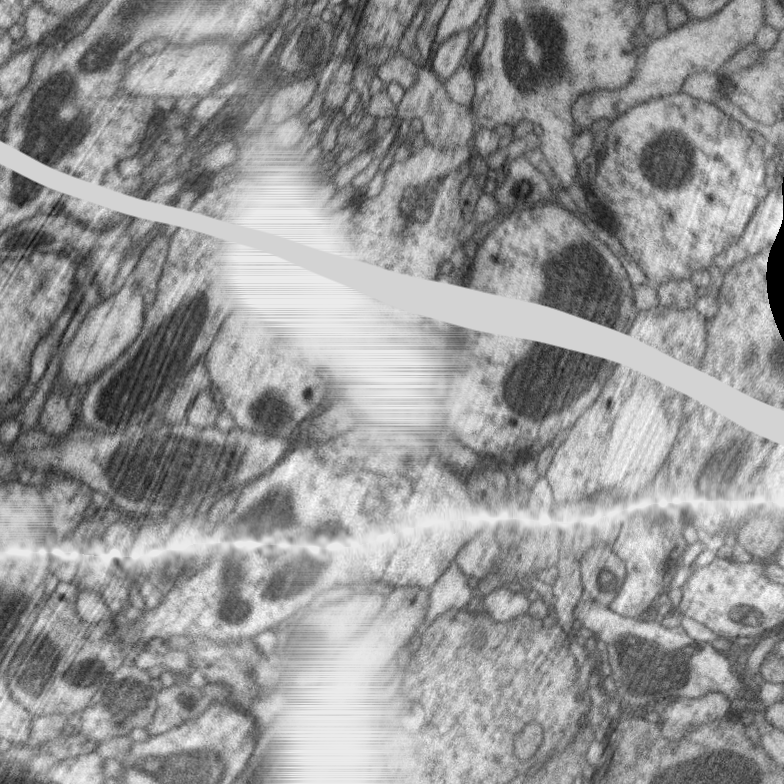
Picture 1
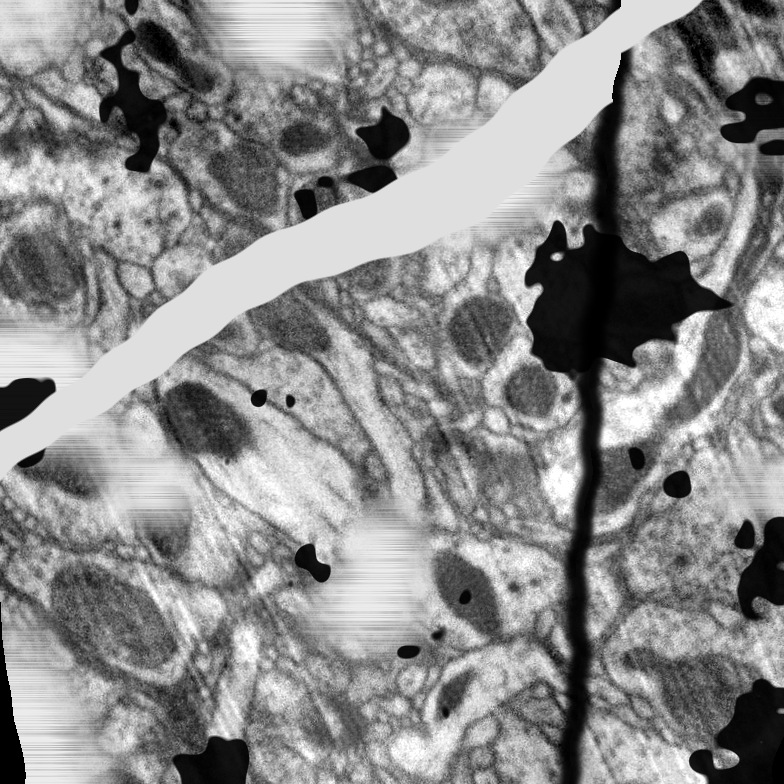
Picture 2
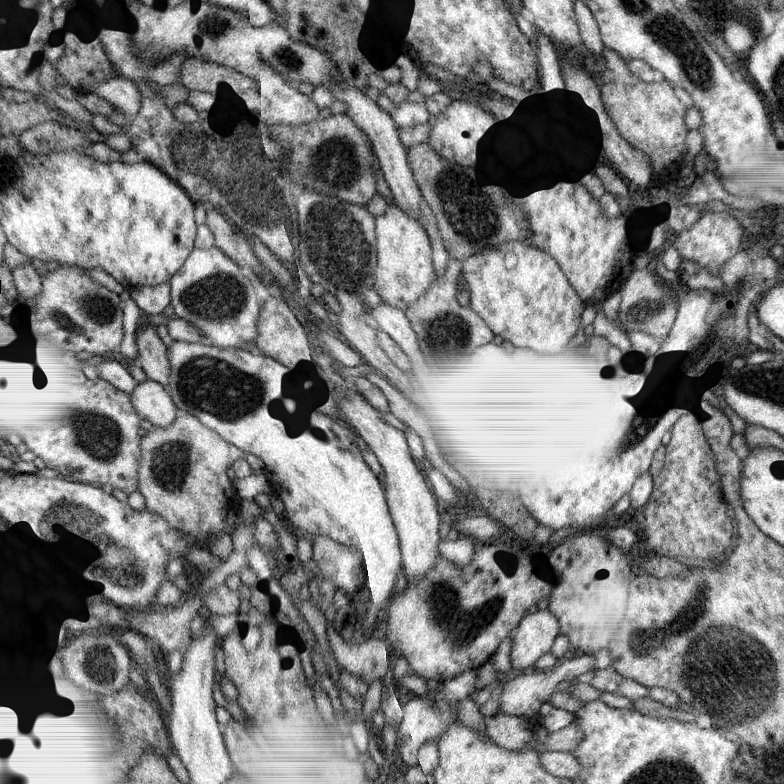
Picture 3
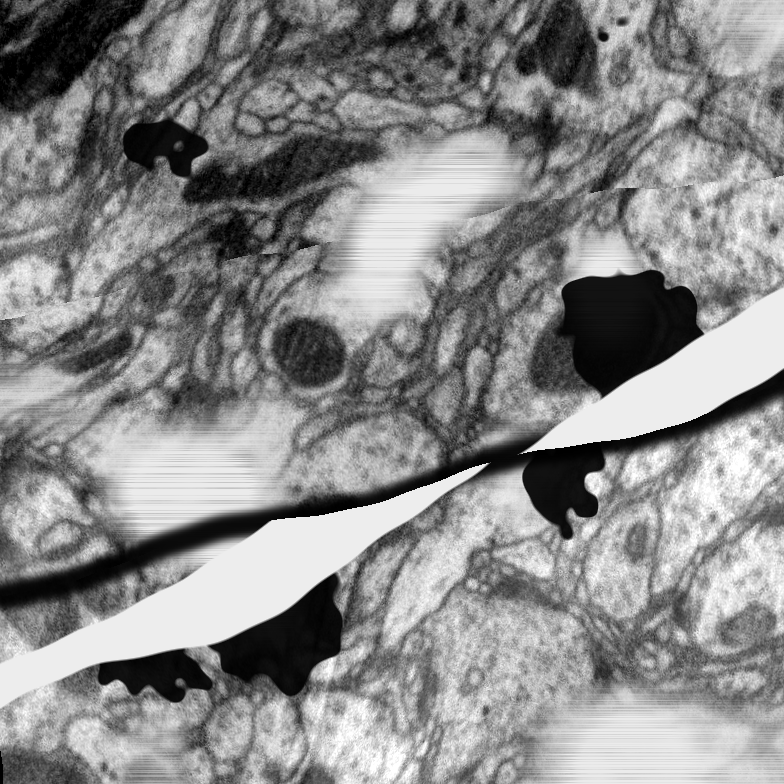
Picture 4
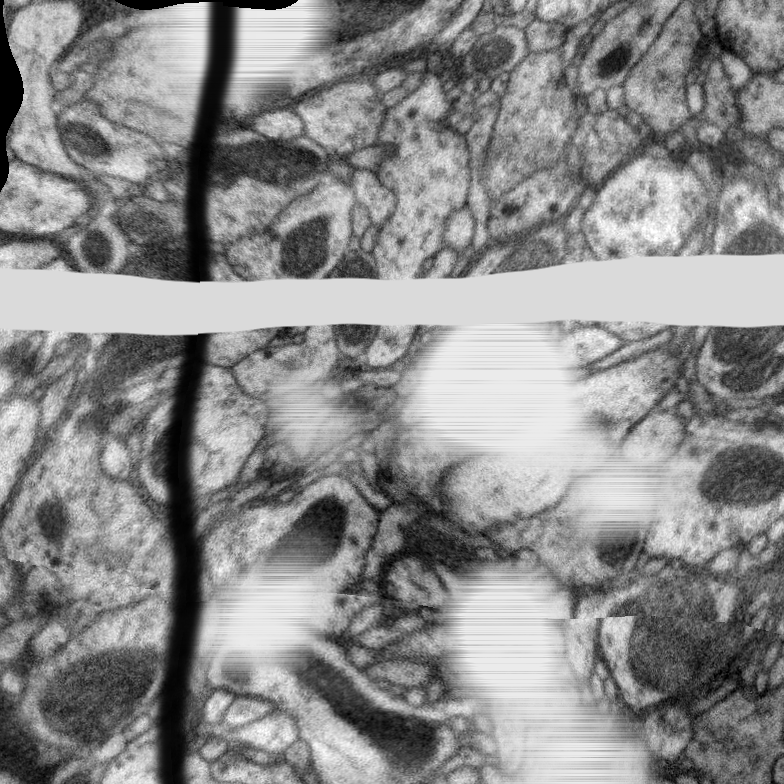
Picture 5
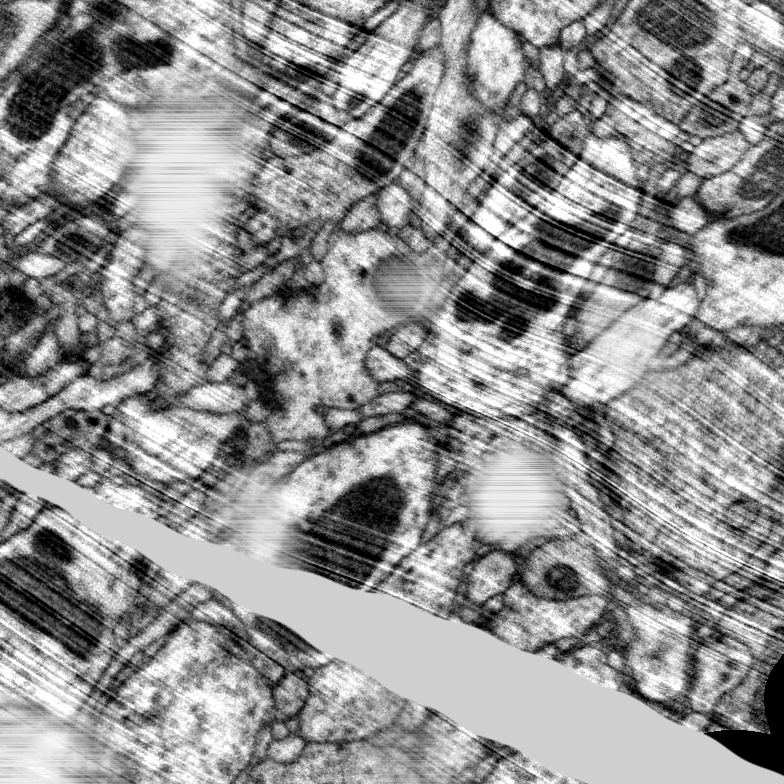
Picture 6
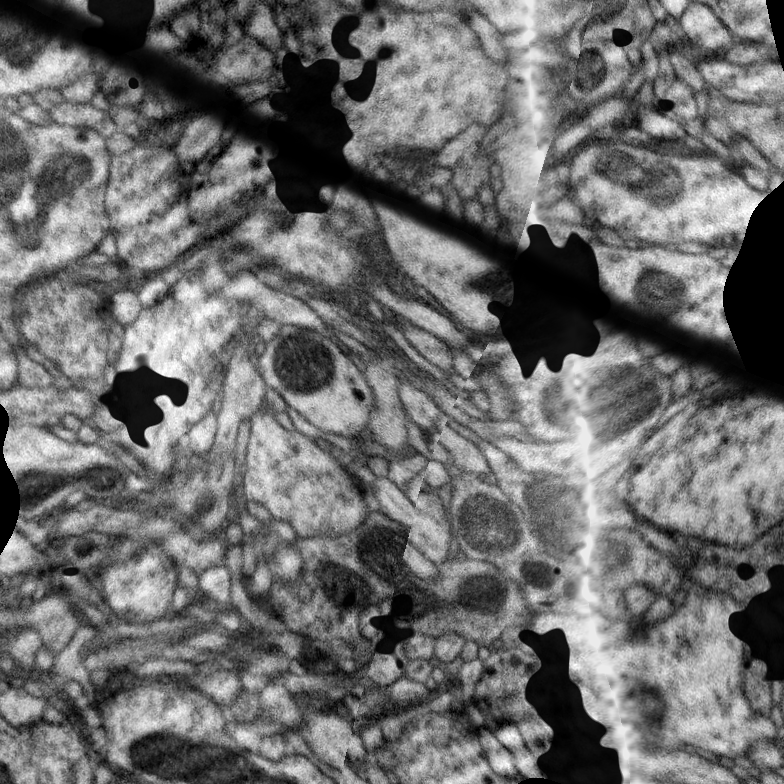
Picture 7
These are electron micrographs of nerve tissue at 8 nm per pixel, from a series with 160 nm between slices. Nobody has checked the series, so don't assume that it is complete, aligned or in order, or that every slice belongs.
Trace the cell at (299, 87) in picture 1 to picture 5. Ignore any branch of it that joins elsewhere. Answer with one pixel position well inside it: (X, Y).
(343, 118)

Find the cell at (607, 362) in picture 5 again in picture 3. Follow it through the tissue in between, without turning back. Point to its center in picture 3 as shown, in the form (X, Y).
(155, 300)

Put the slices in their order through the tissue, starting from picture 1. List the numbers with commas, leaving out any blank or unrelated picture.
1, 6, 4, 7, 3, 2, 5

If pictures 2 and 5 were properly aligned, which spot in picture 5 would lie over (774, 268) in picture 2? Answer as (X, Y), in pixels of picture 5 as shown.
(22, 176)

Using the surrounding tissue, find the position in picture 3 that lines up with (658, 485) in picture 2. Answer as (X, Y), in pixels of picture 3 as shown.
(640, 466)

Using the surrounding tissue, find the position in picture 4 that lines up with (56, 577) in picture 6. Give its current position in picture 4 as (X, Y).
(558, 70)

